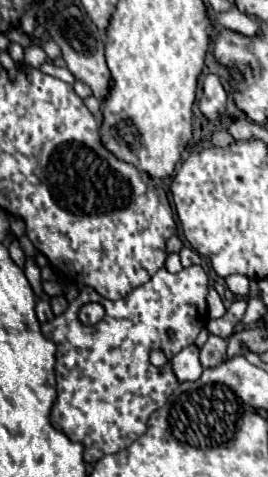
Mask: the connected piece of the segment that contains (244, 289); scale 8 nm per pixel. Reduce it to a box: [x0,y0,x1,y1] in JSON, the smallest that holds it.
[226,275,250,297]

